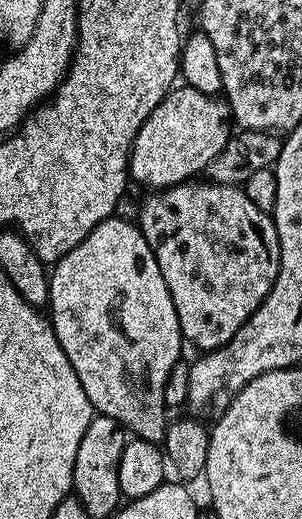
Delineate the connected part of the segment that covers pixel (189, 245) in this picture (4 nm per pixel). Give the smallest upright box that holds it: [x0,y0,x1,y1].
[137,181,279,353]

